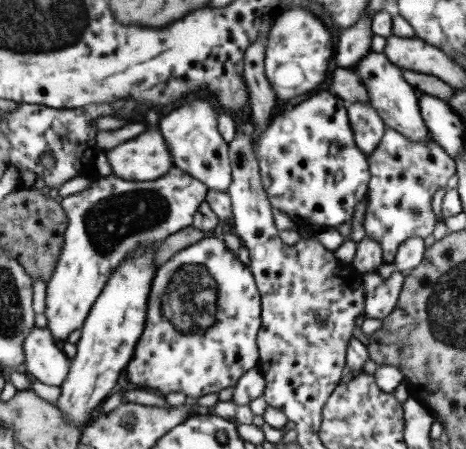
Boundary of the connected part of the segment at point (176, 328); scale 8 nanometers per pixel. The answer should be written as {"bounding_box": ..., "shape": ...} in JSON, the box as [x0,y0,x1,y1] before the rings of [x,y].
{"bounding_box":[127,233,262,400],"shape":[[[217,233],[205,236],[175,254],[161,266],[156,276],[150,294],[151,306],[146,330],[127,368],[129,382],[147,390],[155,388],[163,397],[171,392],[184,392],[189,399],[196,400],[237,386],[243,376],[259,366],[261,353],[258,335],[262,328],[262,296],[251,267],[243,264]]]}

